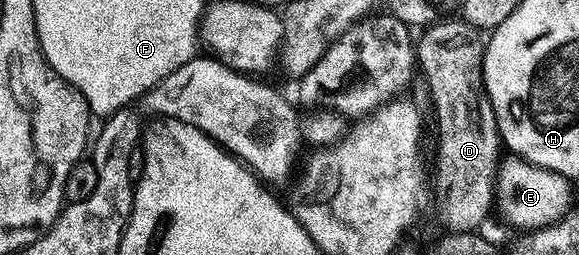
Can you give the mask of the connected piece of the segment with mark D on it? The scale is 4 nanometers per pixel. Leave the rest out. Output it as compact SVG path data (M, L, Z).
M455 18L455 20L437 21L429 25L423 32L422 36L416 42L416 64L422 72L427 76L426 84L430 87L430 96L434 99L434 116L436 119L436 130L448 130L448 136L444 140L436 140L436 142L444 142L444 154L446 154L446 164L448 164L448 172L452 172L452 178L456 178L454 182L454 192L452 192L452 218L444 218L445 225L449 228L450 232L473 232L491 215L490 207L496 204L496 181L498 178L498 165L500 163L500 155L498 156L498 148L500 149L500 137L498 134L498 123L494 117L494 111L490 105L490 99L486 93L486 85L482 83L482 63L486 57L486 50L484 47L484 40L481 31L473 27L473 25L466 21Z

